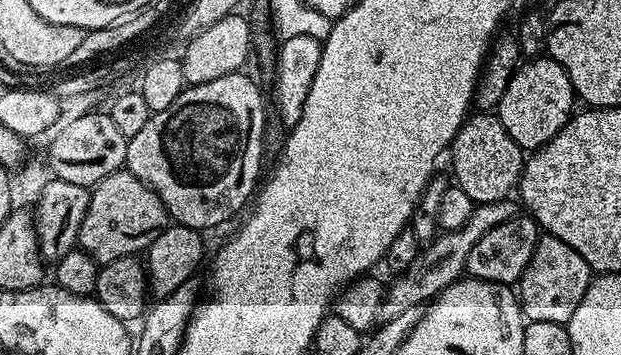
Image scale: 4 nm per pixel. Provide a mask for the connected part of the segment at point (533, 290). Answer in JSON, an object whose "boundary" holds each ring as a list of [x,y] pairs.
{"boundary":[[[541,233],[536,240],[536,247],[530,256],[530,264],[522,272],[518,283],[518,297],[520,300],[520,310],[524,313],[528,322],[558,322],[566,324],[570,316],[574,316],[574,308],[582,304],[582,296],[586,296],[586,288],[592,283],[594,271],[588,267],[586,260],[570,248],[562,240],[558,240],[553,234]]]}

